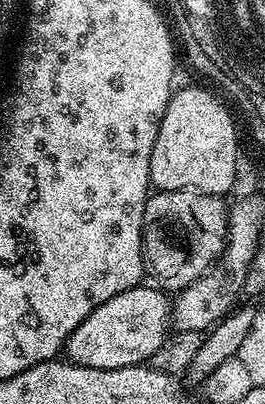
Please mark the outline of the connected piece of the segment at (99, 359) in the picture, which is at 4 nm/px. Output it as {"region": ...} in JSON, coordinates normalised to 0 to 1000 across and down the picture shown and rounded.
{"region":[[[577,710],[487,713],[362,757],[362,767],[347,767],[347,777],[332,777],[332,787],[317,787],[249,839],[245,889],[268,901],[347,906],[362,916],[438,916],[562,896],[649,812],[645,735],[608,710]]]}

